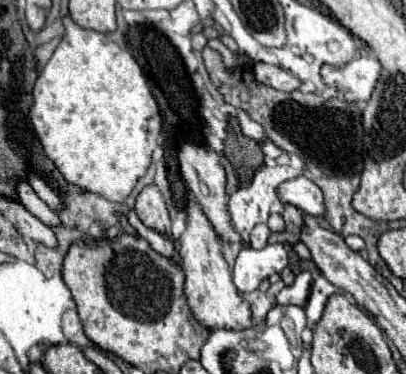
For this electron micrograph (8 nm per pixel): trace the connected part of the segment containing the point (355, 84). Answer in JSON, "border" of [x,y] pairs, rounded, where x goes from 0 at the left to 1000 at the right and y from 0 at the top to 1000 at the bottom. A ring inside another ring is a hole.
{"border":[[[921,147],[877,152],[867,168],[828,184],[793,179],[793,211],[813,233],[823,233],[852,270],[901,275],[921,227],[931,222],[931,195],[941,195],[941,174]]]}

